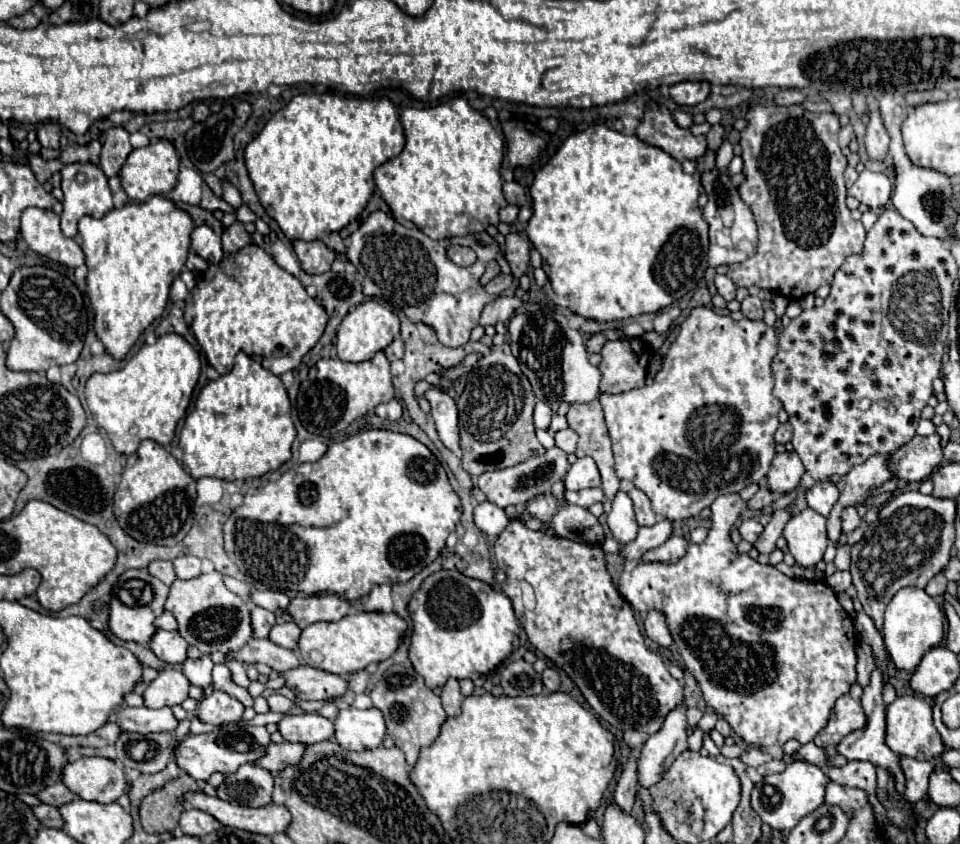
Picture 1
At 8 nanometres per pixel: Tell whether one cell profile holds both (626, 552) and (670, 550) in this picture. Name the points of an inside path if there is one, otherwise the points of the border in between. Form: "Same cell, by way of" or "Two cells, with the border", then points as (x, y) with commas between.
Two cells, with the border (642, 562), (643, 555), (647, 551), (663, 545), (674, 532)

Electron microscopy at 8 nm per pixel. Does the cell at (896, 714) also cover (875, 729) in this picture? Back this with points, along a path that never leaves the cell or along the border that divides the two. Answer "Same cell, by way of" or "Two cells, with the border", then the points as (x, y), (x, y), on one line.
Two cells, with the border (886, 707), (885, 743), (889, 746), (889, 749), (891, 749), (891, 751), (894, 751), (897, 755), (900, 756)

